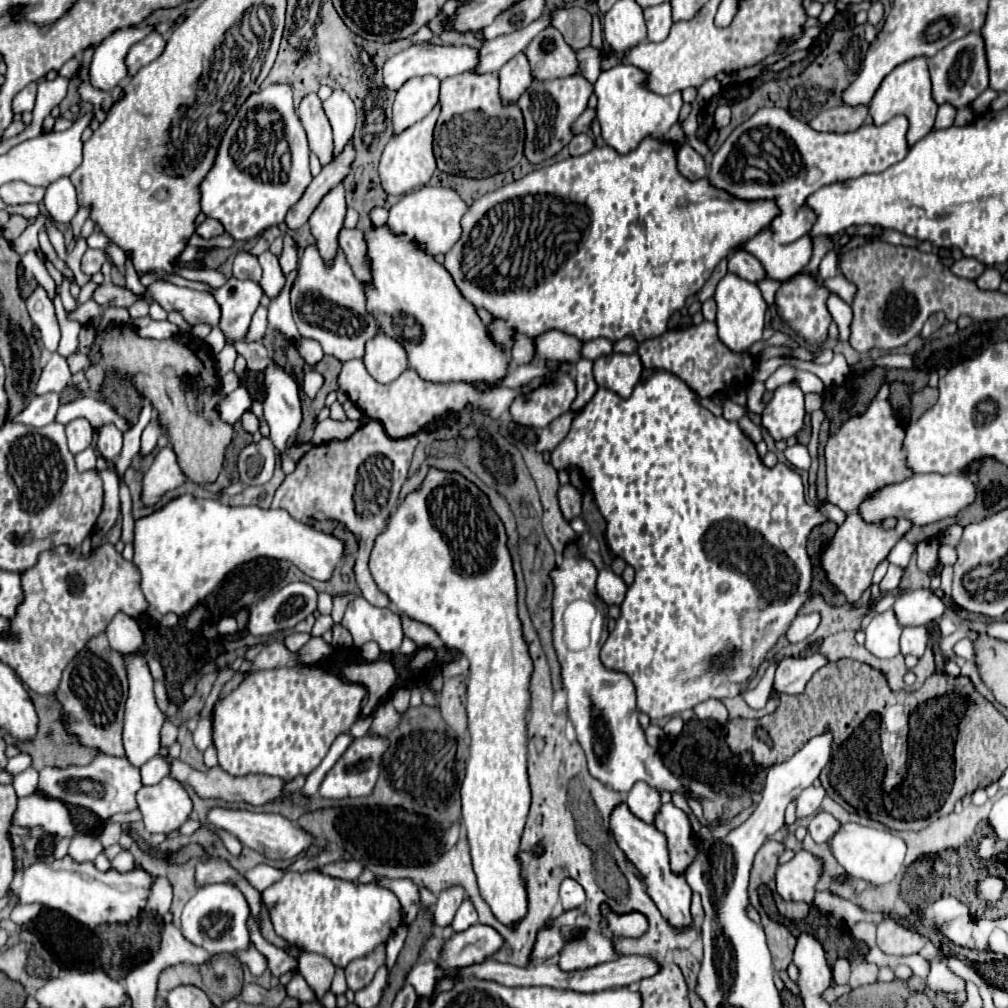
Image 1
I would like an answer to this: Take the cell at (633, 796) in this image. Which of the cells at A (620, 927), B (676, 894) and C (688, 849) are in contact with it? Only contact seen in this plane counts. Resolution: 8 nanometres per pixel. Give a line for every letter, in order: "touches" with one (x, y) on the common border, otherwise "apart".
A: apart
B: touches (637, 816)
C: touches (656, 813)

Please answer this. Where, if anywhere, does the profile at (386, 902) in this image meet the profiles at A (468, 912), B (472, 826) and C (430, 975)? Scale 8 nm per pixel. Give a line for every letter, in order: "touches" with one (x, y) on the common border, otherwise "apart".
A: apart
B: apart
C: apart

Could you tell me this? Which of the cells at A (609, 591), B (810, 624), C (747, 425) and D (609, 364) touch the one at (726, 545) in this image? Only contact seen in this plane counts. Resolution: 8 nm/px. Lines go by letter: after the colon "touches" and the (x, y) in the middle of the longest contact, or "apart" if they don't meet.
A: touches (624, 597)
B: touches (792, 621)
C: touches (745, 434)
D: touches (619, 394)

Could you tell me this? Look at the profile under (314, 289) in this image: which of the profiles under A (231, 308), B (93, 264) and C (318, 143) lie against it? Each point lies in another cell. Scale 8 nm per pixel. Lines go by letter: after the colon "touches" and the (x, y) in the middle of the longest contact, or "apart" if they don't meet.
A: apart
B: apart
C: apart

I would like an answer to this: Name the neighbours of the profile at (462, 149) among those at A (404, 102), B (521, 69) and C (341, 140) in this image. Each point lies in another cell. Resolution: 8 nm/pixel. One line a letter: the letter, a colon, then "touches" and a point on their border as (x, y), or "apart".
A: touches (440, 91)
B: touches (499, 92)
C: apart

